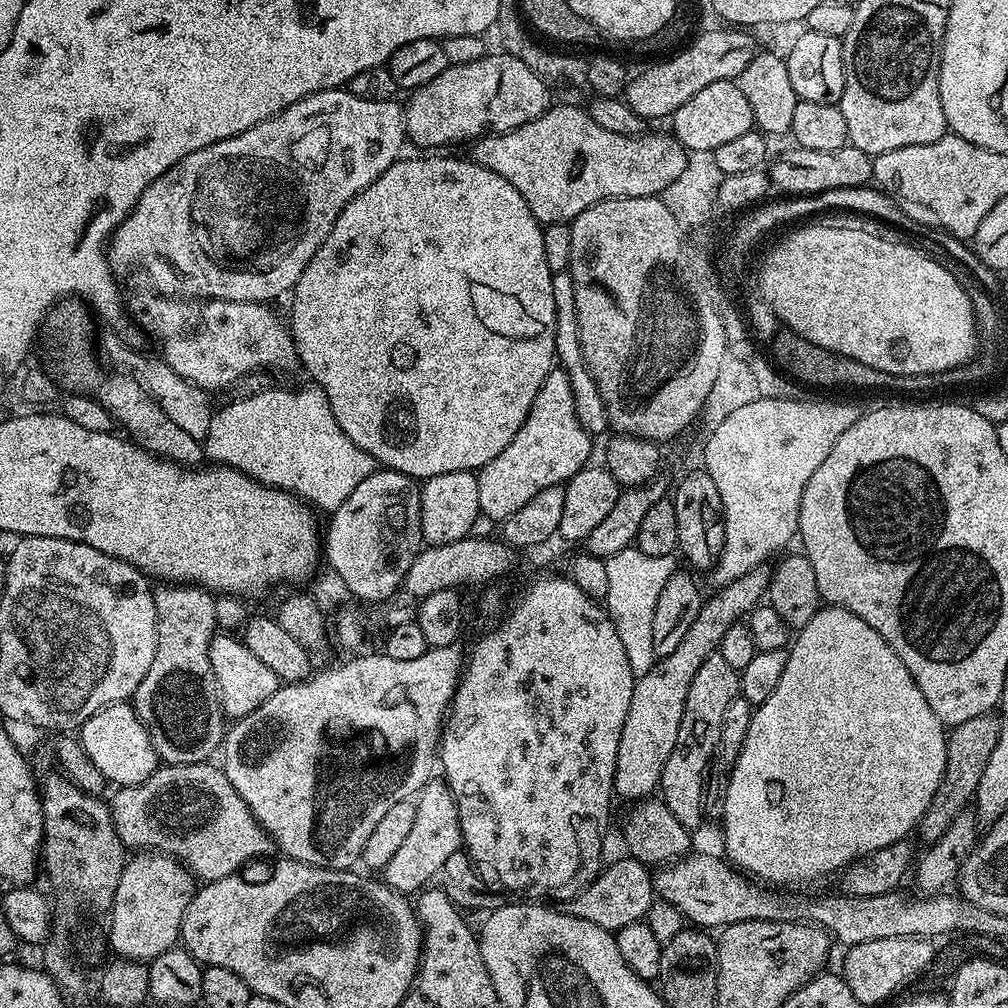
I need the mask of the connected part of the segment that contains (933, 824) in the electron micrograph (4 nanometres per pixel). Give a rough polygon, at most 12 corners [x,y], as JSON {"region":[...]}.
{"region":[[1000,717],[947,733],[946,770],[918,836],[931,846],[973,803]]}

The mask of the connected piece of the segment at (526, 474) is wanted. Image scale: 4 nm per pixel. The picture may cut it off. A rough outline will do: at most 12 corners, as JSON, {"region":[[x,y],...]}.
{"region":[[563,368],[510,446],[479,469],[478,506],[502,522],[589,463]]}

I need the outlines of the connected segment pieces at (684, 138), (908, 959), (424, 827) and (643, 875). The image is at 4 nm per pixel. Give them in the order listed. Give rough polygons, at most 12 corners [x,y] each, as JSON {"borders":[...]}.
{"borders":[[[739,83],[698,90],[670,117],[688,152],[753,131]],[[874,938],[844,956],[846,986],[880,1004],[932,966],[933,941]],[[443,779],[415,797],[414,826],[382,869],[416,894],[461,851],[458,806]],[[639,860],[607,865],[566,905],[613,934],[639,924],[654,876]]]}

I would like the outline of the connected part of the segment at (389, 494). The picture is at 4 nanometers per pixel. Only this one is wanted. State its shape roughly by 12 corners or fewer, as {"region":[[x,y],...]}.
{"region":[[374,471],[331,513],[327,567],[379,605],[422,544],[420,488]]}

